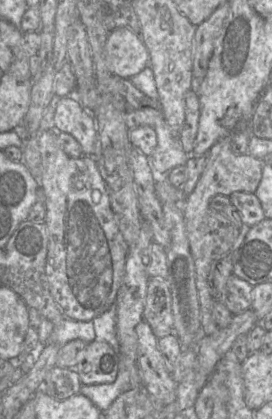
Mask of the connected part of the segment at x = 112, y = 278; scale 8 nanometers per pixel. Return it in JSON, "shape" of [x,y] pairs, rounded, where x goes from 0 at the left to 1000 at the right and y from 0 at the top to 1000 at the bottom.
{"shape":[[[202,308],[129,325],[151,370],[151,444],[176,558],[169,661],[180,692],[239,757],[283,766],[335,766],[397,740],[426,718],[460,652],[474,587],[460,578],[404,487],[404,468],[360,387],[324,370],[265,377],[224,353]]]}

